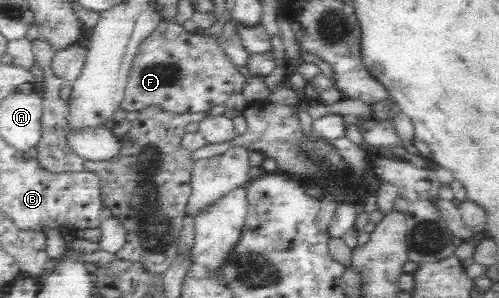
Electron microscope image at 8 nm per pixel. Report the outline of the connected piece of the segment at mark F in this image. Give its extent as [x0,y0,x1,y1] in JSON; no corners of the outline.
[120,20,246,114]

